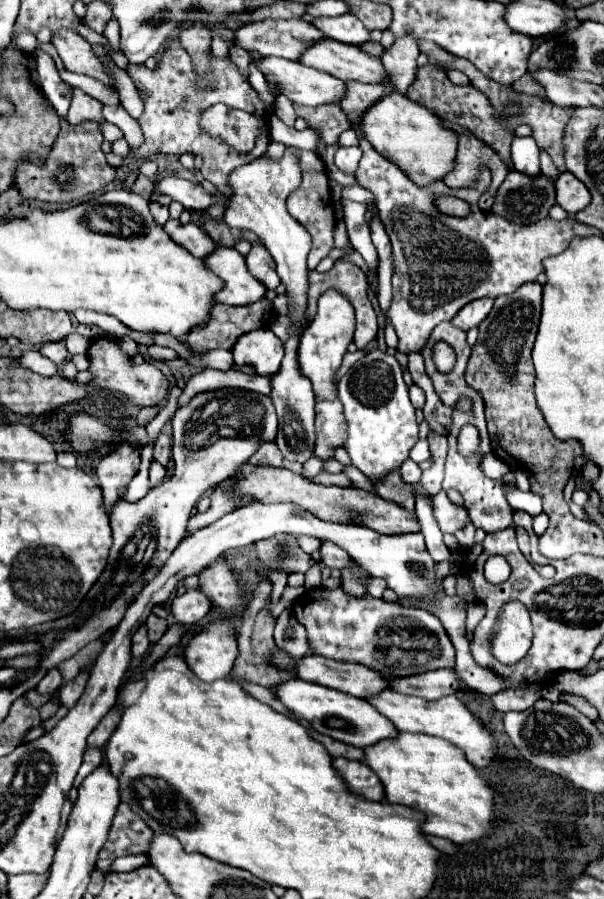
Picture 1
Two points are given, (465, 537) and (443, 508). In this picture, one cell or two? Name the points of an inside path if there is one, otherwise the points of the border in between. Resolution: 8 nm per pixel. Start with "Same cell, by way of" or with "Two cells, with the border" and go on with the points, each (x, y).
Two cells, with the border (454, 535), (455, 533), (458, 533), (458, 530), (463, 530), (465, 528), (465, 525), (470, 521)

